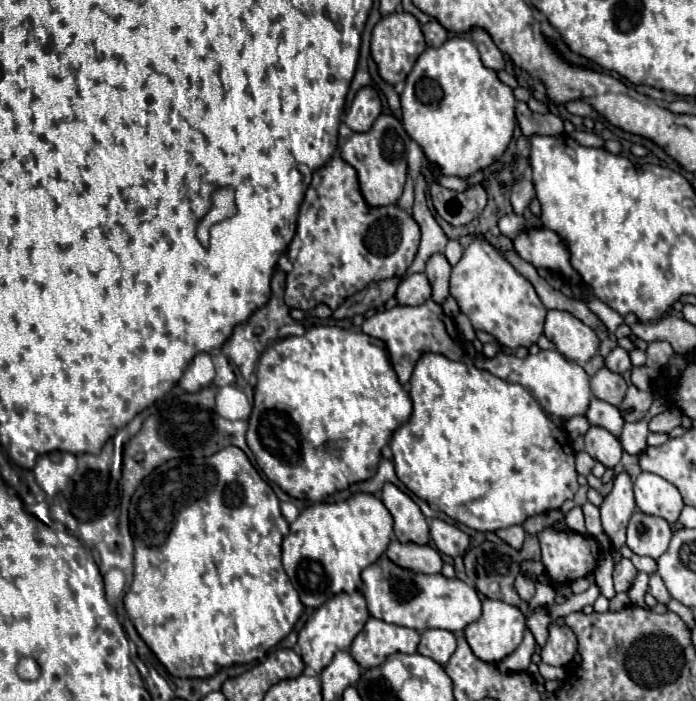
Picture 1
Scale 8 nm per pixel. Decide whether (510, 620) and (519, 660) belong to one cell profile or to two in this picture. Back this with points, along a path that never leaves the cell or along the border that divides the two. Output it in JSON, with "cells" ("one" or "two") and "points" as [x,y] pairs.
{"cells":"two","points":[[496,664],[501,663],[506,656],[512,654],[520,646],[527,629]]}

